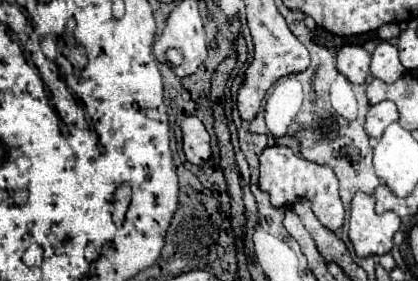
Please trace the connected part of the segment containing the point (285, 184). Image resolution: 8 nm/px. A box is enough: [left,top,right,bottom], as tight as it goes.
[259,147,345,231]

